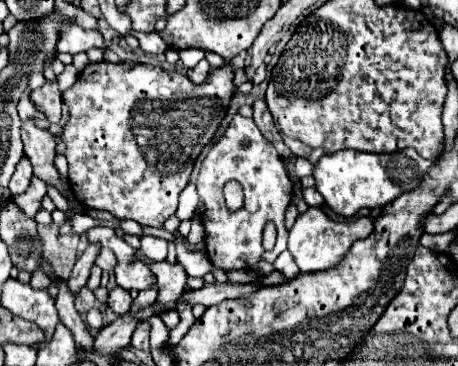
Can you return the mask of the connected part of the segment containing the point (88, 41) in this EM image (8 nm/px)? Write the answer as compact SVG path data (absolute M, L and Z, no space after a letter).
M63 26L61 28L61 38L57 44L57 52L87 52L89 48L101 48L105 52L105 60L109 62L119 62L119 56L105 46L105 40L99 32L95 30L83 30L81 26Z

